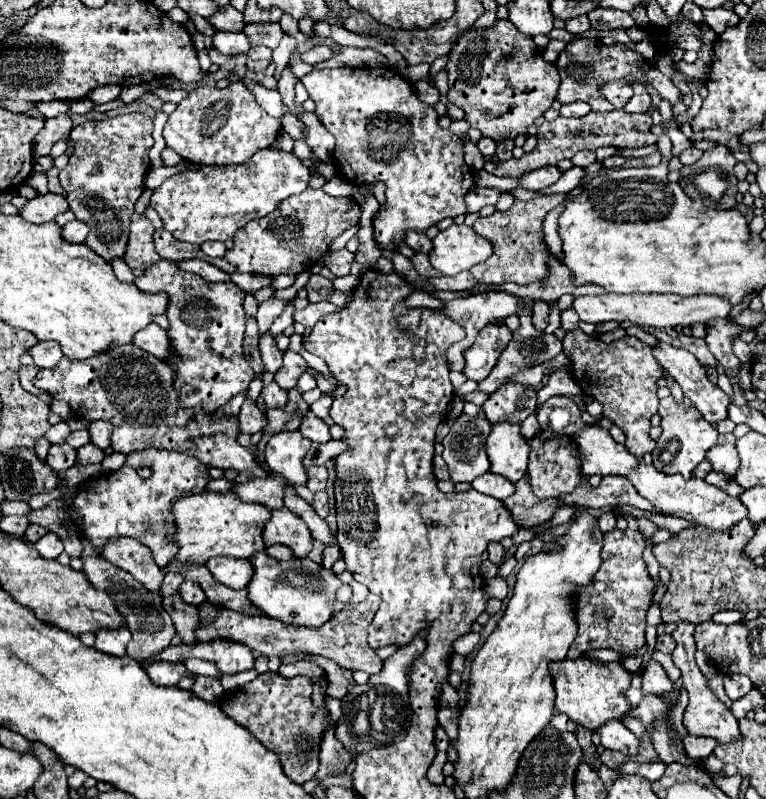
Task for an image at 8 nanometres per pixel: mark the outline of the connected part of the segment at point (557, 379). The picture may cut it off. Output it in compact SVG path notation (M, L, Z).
M566 369L556 370L551 375L548 384L538 391L538 403L543 403L555 395L580 395L582 390L578 382L572 378L572 374Z

